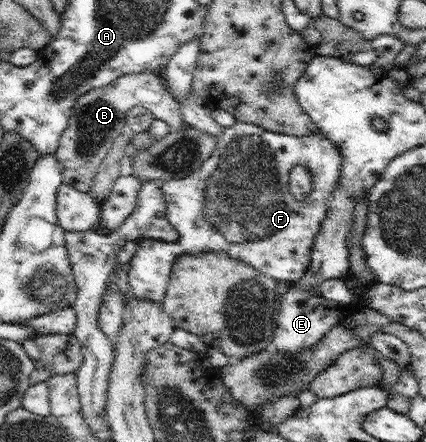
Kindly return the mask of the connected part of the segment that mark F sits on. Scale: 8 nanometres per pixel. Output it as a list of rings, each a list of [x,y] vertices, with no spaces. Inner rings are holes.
[[[235,121],[231,127],[222,131],[213,154],[203,162],[194,176],[159,183],[167,204],[167,220],[176,230],[178,240],[167,242],[151,237],[140,238],[137,250],[129,261],[127,276],[129,290],[136,298],[160,304],[177,258],[181,254],[203,254],[211,250],[215,252],[223,250],[231,258],[251,264],[255,270],[275,280],[298,281],[308,269],[311,262],[311,248],[327,220],[329,200],[341,176],[341,164],[343,164],[341,151],[329,138],[319,132],[300,137],[274,133],[261,126]],[[299,163],[311,171],[313,179],[313,190],[309,198],[303,202],[295,200],[289,192],[289,173],[291,168]]]

